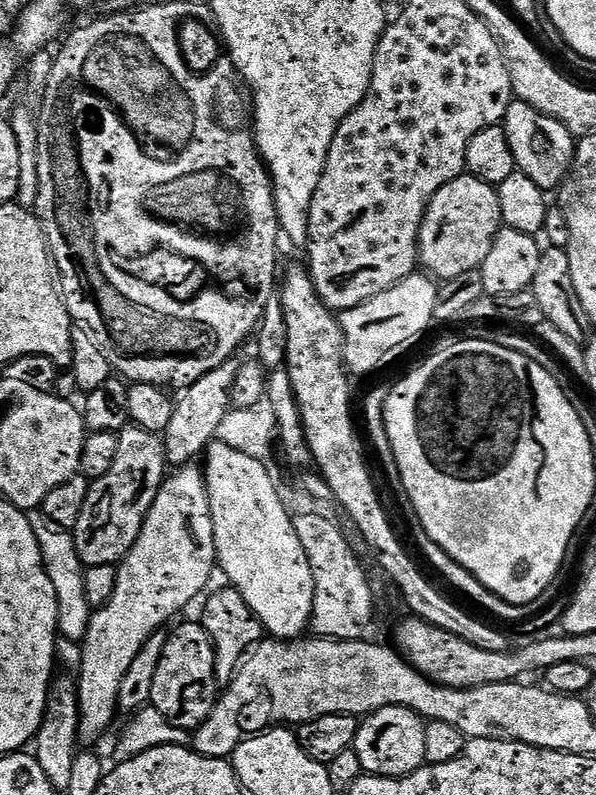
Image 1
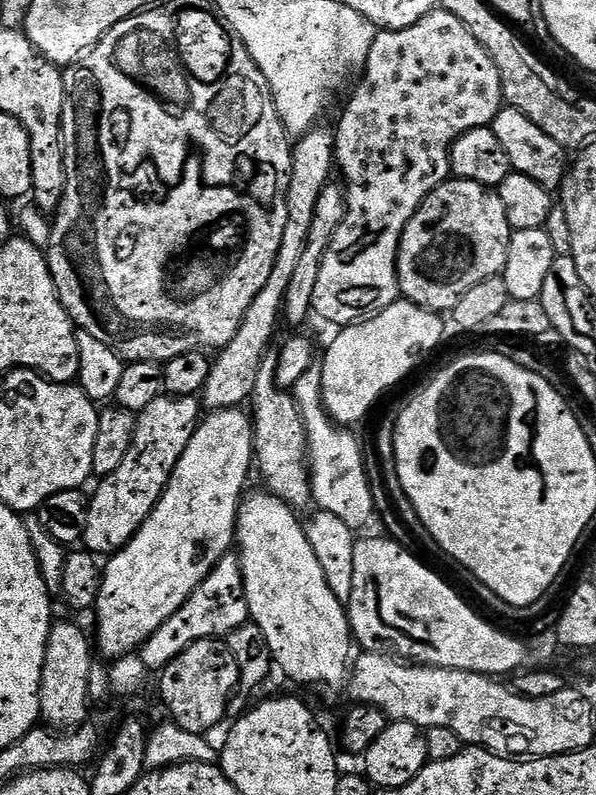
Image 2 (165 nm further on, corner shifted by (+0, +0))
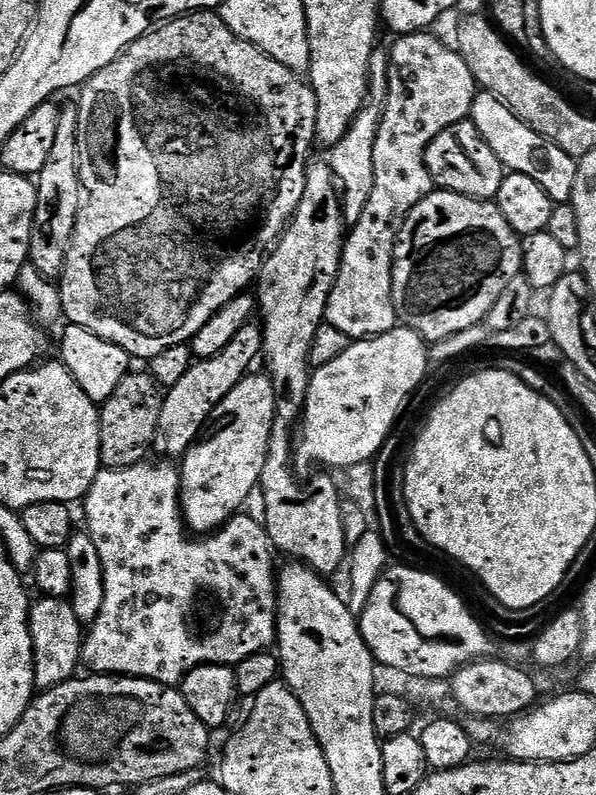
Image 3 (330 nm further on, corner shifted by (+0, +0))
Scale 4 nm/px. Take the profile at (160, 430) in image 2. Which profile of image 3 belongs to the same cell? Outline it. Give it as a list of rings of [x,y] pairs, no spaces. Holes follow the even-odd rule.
[[[249,322],[234,334],[230,346],[222,350],[222,354],[214,354],[214,358],[196,360],[182,374],[181,380],[174,382],[174,386],[164,392],[162,414],[158,418],[155,451],[164,458],[180,458],[187,452],[189,446],[195,444],[203,432],[205,424],[212,416],[212,411],[242,382],[244,377],[253,371],[252,363],[261,359],[264,351],[264,333],[261,325]]]

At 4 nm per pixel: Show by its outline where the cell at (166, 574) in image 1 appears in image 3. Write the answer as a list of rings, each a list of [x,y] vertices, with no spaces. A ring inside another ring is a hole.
[[[249,374],[244,377],[222,402],[218,402],[212,416],[200,433],[199,440],[189,446],[182,457],[180,470],[180,510],[184,514],[184,523],[193,533],[207,534],[215,532],[222,527],[231,516],[237,515],[240,508],[252,492],[257,491],[262,478],[262,466],[266,466],[266,454],[270,446],[270,434],[276,417],[276,399],[274,398],[274,386],[267,374]]]

